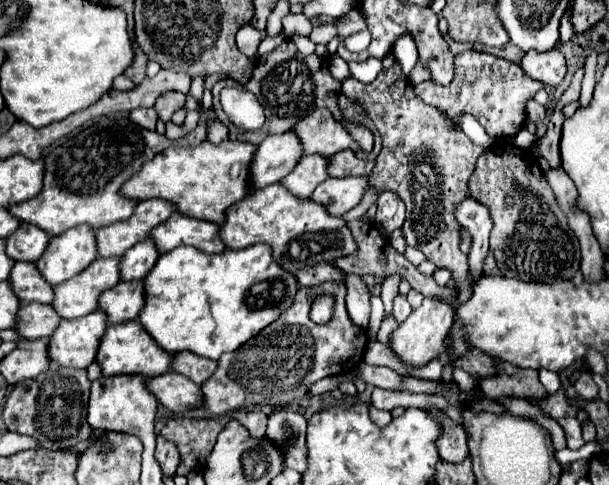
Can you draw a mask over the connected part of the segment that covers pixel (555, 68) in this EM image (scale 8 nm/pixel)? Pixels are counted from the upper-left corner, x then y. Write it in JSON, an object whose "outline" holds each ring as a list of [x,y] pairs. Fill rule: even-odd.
{"outline":[[[550,48],[546,52],[528,50],[520,66],[530,78],[540,80],[546,86],[558,86],[566,74],[566,62],[558,48]]]}

